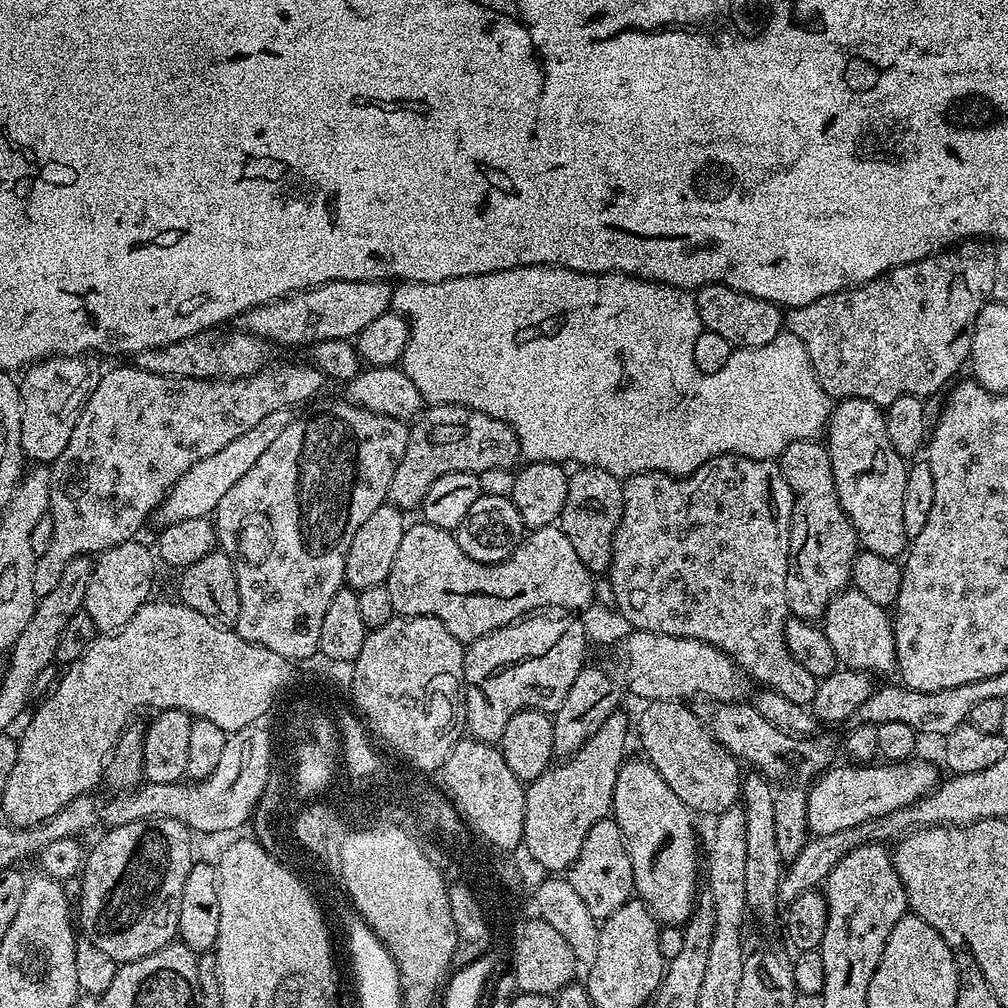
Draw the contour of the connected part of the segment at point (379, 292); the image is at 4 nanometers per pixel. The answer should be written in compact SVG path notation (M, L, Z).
M359 280L358 282L326 282L317 288L305 288L303 292L293 292L283 300L271 300L257 308L251 308L242 317L243 327L254 336L262 336L265 340L276 344L305 344L311 346L319 340L343 340L355 338L360 335L374 318L378 318L383 312L389 311L392 306L393 285L387 280Z

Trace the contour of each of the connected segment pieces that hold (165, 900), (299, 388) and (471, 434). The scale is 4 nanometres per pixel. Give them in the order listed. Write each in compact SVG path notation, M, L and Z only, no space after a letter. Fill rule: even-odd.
M154 818L107 829L105 836L86 852L82 865L82 894L78 901L78 928L83 939L94 942L117 966L146 958L178 936L178 905L182 903L182 885L190 874L193 833L186 825L170 818Z
M305 362L305 364L280 364L277 368L272 367L265 367L257 372L256 375L247 376L245 380L233 380L231 382L226 380L195 380L194 378L159 376L158 374L144 372L141 368L135 366L116 368L113 372L105 371L101 375L98 386L94 386L94 394L90 394L90 398L78 418L78 426L74 426L74 434L70 434L70 442L66 442L66 450L62 450L62 454L58 454L58 458L51 461L50 464L48 474L48 515L52 517L54 522L54 538L50 542L46 554L36 557L36 565L32 571L32 585L34 586L36 597L39 598L50 594L50 590L54 590L54 586L58 586L58 581L62 578L62 570L66 570L66 566L70 566L70 562L74 558L79 556L91 557L93 554L99 554L108 548L113 548L122 542L133 539L137 535L136 531L147 520L150 520L156 509L160 507L160 503L164 501L164 497L174 486L174 482L178 482L178 478L182 478L182 474L186 474L186 470L190 470L190 466L194 466L194 462L198 462L202 458L210 458L212 454L218 454L218 450L222 450L227 444L234 442L234 438L242 438L242 434L246 434L246 430L254 430L254 426L258 426L258 422L262 422L262 418L266 418L266 414L274 414L274 410L297 406L296 404L302 403L303 400L308 400L311 396L318 395L320 387L326 384L324 373L308 362Z
M433 404L425 407L409 427L406 454L402 454L402 462L398 462L398 470L394 470L394 478L390 478L388 500L401 510L419 509L426 498L426 490L430 490L430 486L434 486L434 482L442 474L451 472L478 474L482 470L512 468L515 460L520 459L520 443L514 430L506 426L506 422L498 418L490 418L490 414L482 414L478 410L461 404Z

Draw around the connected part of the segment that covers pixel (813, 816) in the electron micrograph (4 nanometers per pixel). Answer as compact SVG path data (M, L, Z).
M920 759L848 766L852 768L829 767L807 789L809 833L813 837L833 834L862 822L881 820L886 814L894 814L894 810L902 810L902 806L910 806L915 800L928 796L942 783L941 769L936 769L928 760Z

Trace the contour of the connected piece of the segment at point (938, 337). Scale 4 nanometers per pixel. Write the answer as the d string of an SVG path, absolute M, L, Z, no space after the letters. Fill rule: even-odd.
M980 238L965 240L918 262L891 268L857 288L843 288L806 306L787 309L784 327L806 346L814 374L833 401L862 398L886 406L903 396L929 398L944 383L947 385L963 364L965 367L969 363L974 322L986 302L986 294L991 293L995 273L996 248Z

